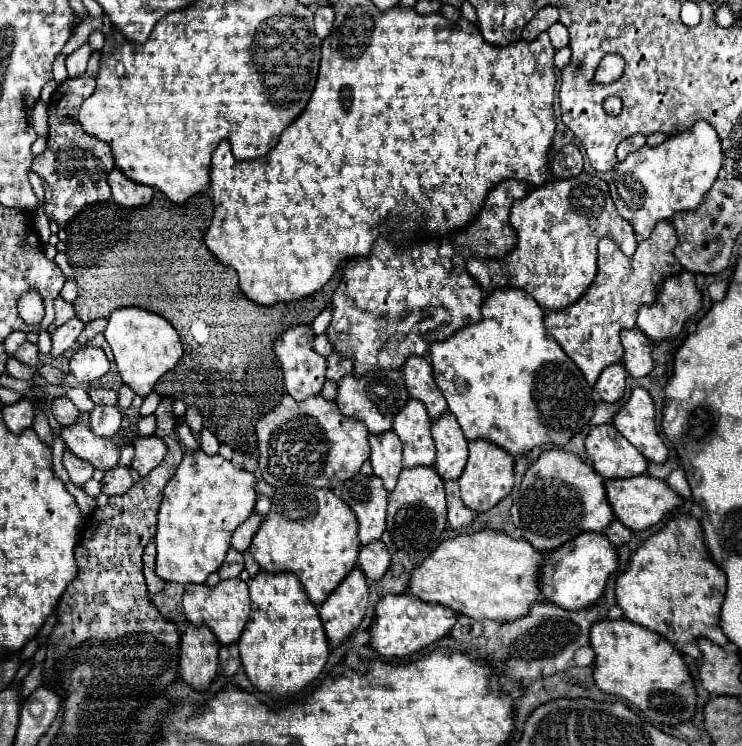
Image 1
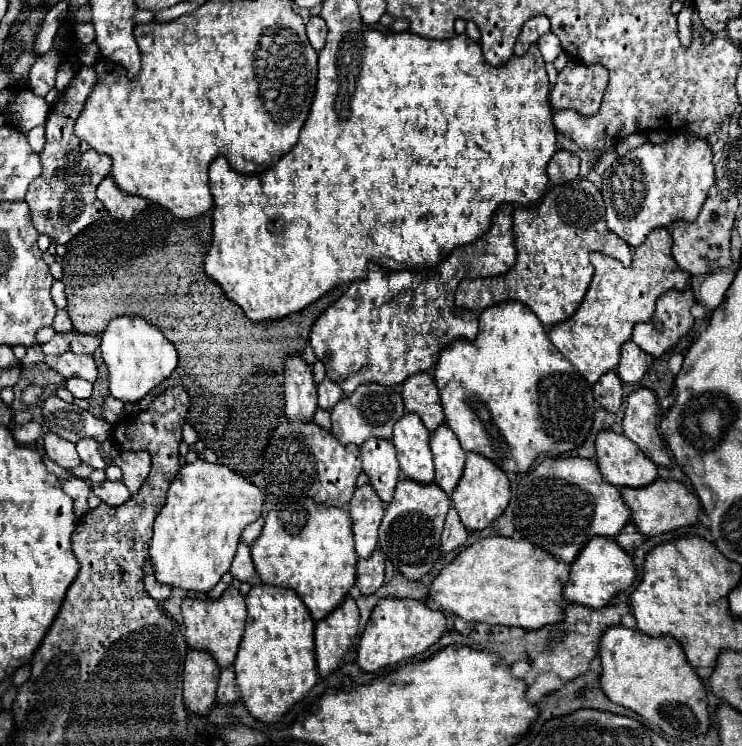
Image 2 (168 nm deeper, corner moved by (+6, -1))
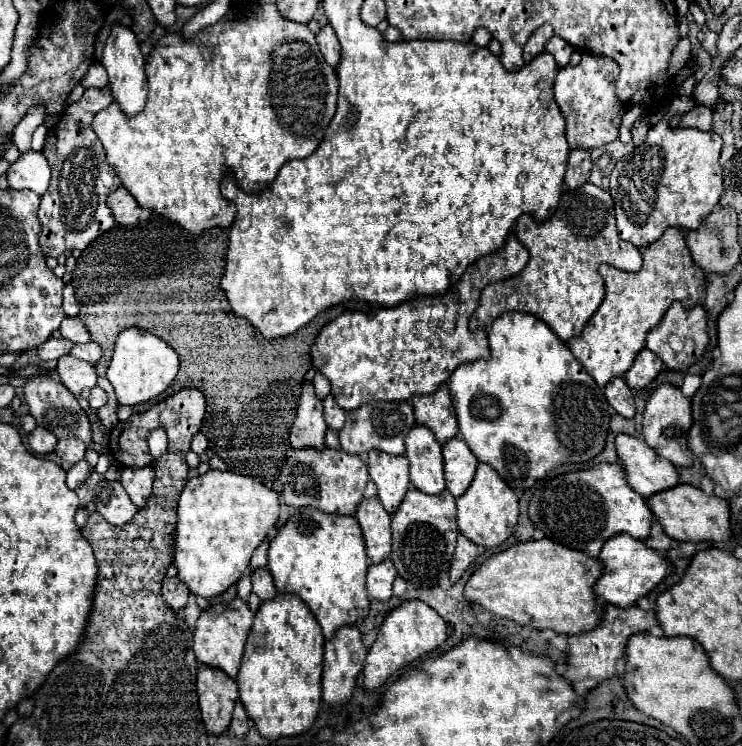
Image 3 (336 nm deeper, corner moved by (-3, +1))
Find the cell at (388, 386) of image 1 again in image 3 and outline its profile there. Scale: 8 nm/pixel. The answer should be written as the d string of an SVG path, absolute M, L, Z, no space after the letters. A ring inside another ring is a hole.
M371 403L363 405L363 409L355 409L355 413L347 415L345 427L339 431L341 449L353 455L369 453L369 451L383 451L391 455L403 455L405 453L405 437L411 431L411 425L415 425L413 409L409 403Z

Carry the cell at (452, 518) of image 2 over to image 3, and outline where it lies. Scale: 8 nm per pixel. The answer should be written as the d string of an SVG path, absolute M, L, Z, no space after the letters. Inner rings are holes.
M459 533L459 537L457 537L457 549L455 549L451 571L449 571L451 583L457 583L477 557L479 557L479 547L473 545L473 541L467 541L467 537L463 537Z

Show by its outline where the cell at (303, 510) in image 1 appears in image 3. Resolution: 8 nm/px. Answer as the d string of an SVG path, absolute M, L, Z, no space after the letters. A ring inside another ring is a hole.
M303 507L277 531L269 543L269 571L279 593L297 595L315 615L325 639L345 625L357 625L369 615L365 575L369 561L355 517L327 517L319 509Z

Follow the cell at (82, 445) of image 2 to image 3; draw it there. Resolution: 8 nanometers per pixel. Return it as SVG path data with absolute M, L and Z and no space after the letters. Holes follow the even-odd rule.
M79 461L67 471L67 487L75 491L87 477L89 477L89 465L87 461Z

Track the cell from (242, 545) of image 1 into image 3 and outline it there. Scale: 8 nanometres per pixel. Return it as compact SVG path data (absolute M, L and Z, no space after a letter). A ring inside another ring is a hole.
M259 569L255 573L251 573L251 581L253 581L253 593L261 599L261 601L269 601L277 595L275 585L273 585L273 577L267 569Z

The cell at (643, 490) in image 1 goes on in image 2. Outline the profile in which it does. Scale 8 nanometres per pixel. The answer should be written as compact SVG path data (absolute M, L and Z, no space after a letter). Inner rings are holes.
M656 479L654 483L646 485L646 487L638 487L638 489L620 487L620 493L622 493L622 499L624 499L626 507L632 511L630 513L630 521L636 525L636 529L644 537L654 537L654 535L660 535L660 533L666 533L666 531L674 531L674 529L684 527L684 525L694 525L698 521L700 501L680 481Z

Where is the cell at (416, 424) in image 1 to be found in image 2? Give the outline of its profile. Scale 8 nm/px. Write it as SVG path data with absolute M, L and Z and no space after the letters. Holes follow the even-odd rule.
M404 413L394 425L392 443L398 453L398 463L404 477L428 483L434 479L434 465L430 453L430 431L414 413Z

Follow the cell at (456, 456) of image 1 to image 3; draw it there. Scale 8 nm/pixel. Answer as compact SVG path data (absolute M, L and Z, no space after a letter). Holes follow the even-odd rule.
M453 437L449 445L443 445L443 459L445 459L447 491L453 497L461 497L469 489L479 461L471 453L471 449L467 449L461 437Z

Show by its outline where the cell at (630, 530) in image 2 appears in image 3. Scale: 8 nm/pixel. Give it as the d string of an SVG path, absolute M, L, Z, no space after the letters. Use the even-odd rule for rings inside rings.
M653 521L653 531L651 531L649 539L645 539L645 543L647 543L651 549L657 549L657 551L669 551L669 549L675 547L675 541L665 535L663 527L659 525L659 521Z

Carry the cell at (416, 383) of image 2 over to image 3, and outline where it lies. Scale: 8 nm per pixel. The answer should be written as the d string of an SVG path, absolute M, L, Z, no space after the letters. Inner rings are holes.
M441 385L431 395L419 395L411 399L417 425L429 427L437 441L445 445L451 437L457 435L457 419L451 403L451 395L447 385Z

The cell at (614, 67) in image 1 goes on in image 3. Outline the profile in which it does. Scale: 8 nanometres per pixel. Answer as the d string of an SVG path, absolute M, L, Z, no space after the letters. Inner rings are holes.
M583 53L579 65L567 65L559 69L553 91L555 101L567 119L567 143L571 149L593 149L603 147L619 137L619 125L627 111L623 101L615 95L615 83L619 75L619 65L615 59L595 53Z

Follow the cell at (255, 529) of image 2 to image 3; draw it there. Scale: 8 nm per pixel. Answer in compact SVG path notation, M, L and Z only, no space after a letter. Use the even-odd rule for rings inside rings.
M263 541L263 543L255 549L253 559L251 559L251 565L249 565L249 571L265 569L265 567L267 567L267 547L269 547L269 541Z

